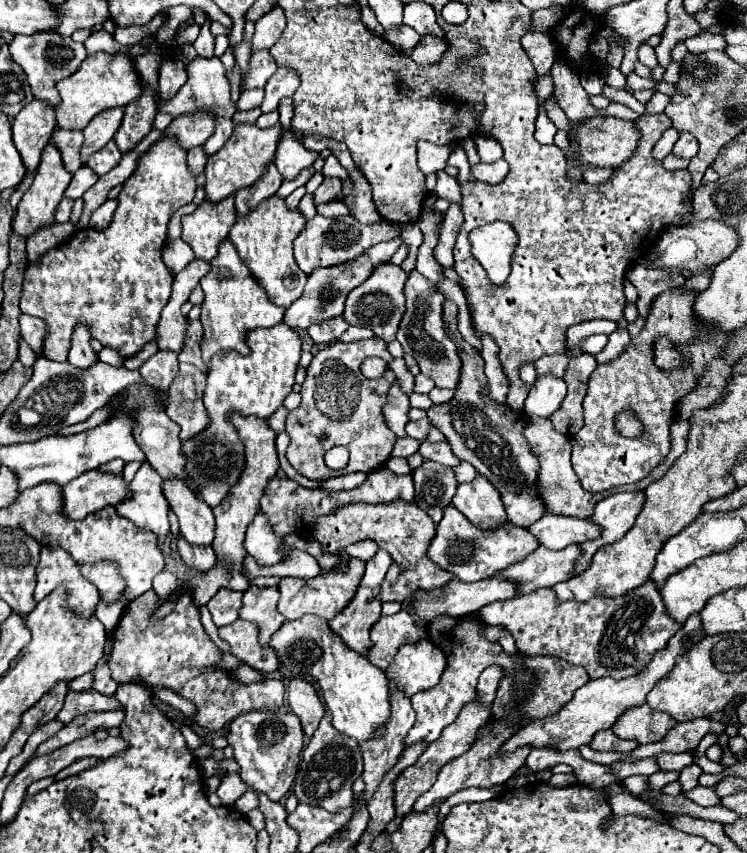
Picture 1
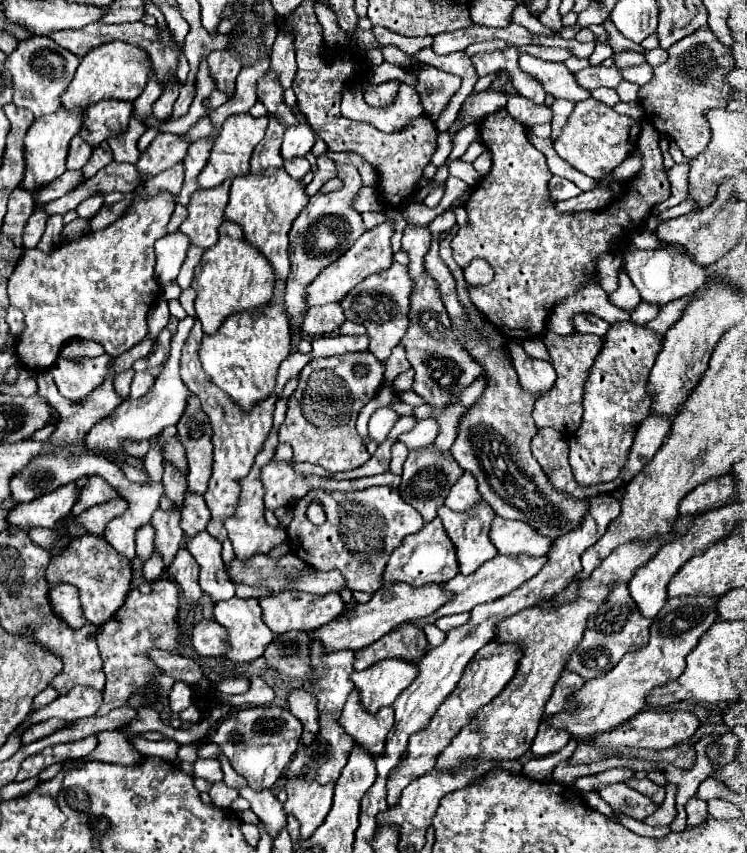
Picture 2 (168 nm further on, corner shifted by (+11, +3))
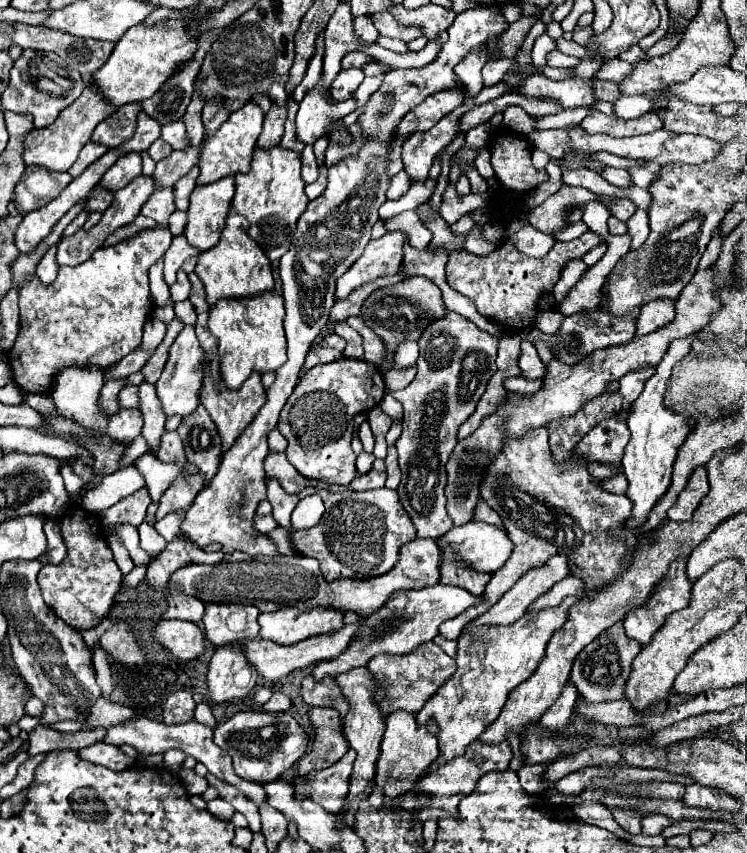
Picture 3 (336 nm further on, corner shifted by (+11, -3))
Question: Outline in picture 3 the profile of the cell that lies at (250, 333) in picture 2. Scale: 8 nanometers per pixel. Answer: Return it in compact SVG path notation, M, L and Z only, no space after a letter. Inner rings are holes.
M265 291L249 299L221 299L211 307L209 331L219 339L221 377L229 389L237 389L251 371L277 371L285 363L285 331L283 331L283 299L275 291Z

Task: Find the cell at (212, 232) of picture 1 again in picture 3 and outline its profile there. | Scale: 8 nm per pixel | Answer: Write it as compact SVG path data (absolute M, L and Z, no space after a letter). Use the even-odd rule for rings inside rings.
M223 177L217 183L197 185L187 209L185 237L199 251L213 247L225 225L231 199L235 195L235 177Z

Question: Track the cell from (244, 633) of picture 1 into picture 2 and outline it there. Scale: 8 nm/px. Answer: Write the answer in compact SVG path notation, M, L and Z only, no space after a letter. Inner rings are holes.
M201 621L193 627L191 643L199 655L223 657L231 647L227 641L227 631L217 621Z

